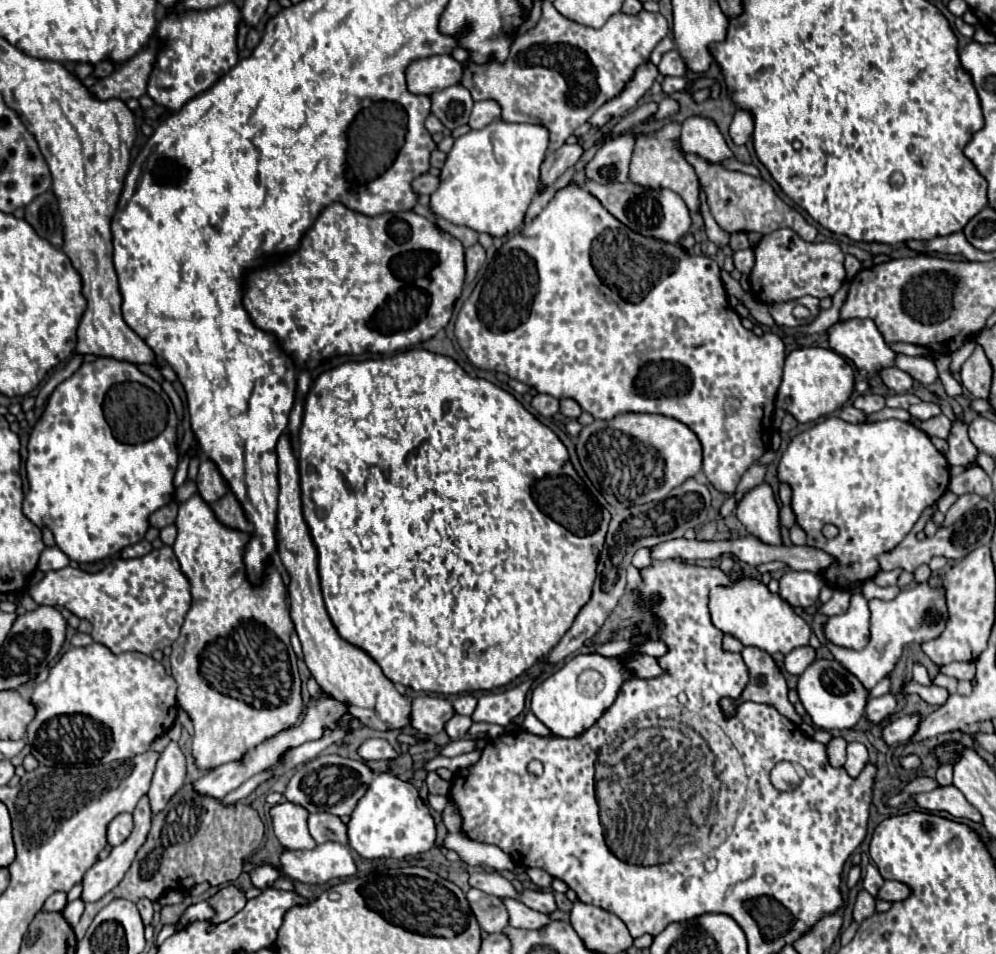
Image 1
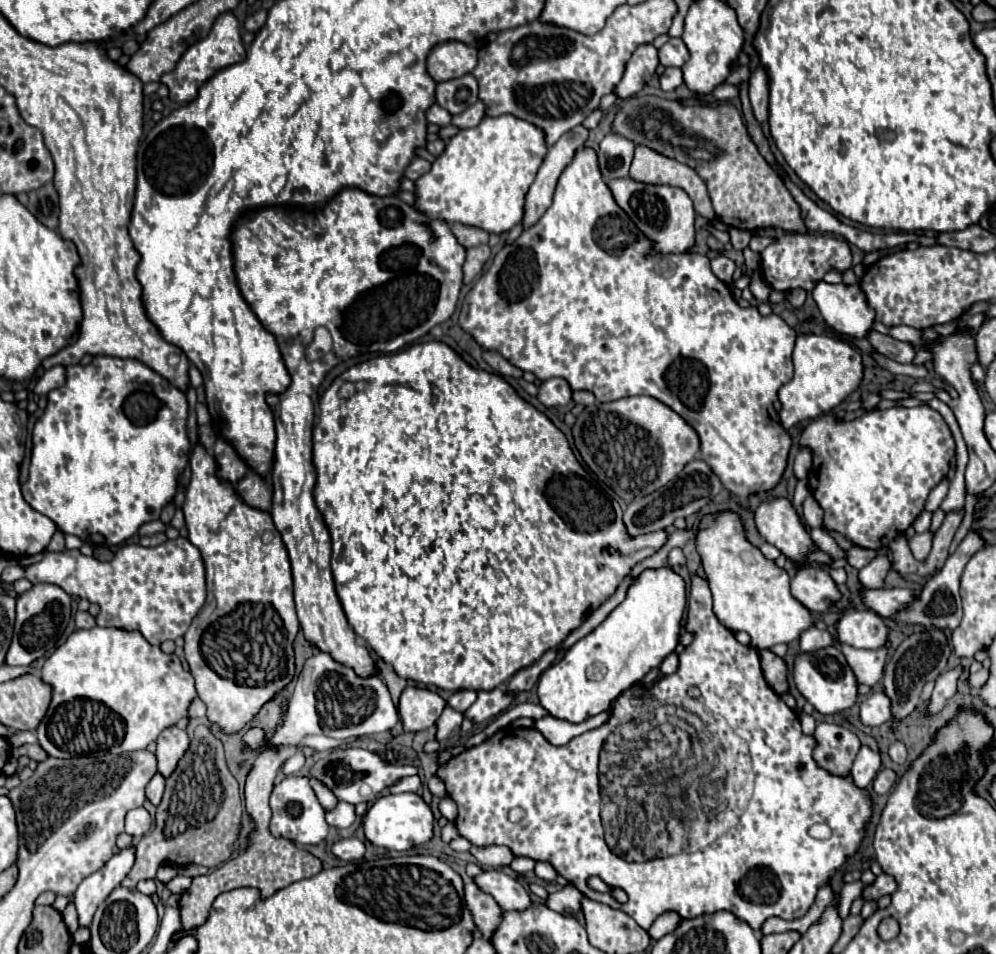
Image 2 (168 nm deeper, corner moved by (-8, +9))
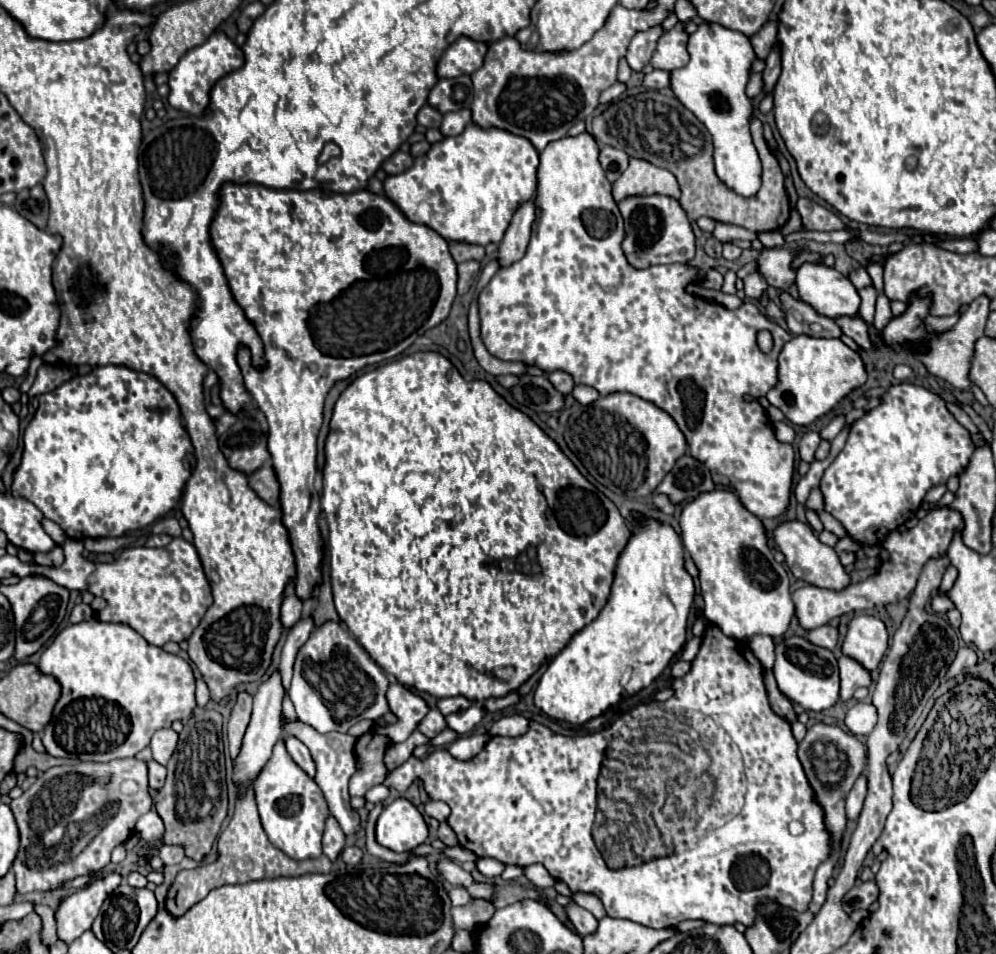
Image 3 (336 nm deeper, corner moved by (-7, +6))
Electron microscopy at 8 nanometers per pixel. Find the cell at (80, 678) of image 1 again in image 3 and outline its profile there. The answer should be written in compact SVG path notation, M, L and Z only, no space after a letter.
M97 618L69 624L41 654L39 670L55 676L63 688L53 718L43 730L43 744L51 756L93 762L131 758L149 746L153 732L169 728L175 720L187 720L195 708L195 676L189 662L151 646L139 632L125 624L101 622Z

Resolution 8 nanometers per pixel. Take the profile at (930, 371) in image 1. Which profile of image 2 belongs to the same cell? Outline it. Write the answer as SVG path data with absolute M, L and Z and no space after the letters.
M870 331L866 339L872 343L872 347L874 347L880 355L884 355L884 357L888 357L888 359L892 359L892 361L898 361L898 363L912 363L914 355L916 355L916 349L910 347L910 343L896 341L894 337L882 335L882 333L878 333L878 331Z

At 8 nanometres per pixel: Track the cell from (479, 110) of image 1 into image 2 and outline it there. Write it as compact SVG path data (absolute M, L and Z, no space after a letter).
M478 101L478 103L470 105L462 115L452 117L452 121L454 121L454 125L468 129L468 127L476 127L484 119L484 115L486 115L486 107L484 107L482 101Z

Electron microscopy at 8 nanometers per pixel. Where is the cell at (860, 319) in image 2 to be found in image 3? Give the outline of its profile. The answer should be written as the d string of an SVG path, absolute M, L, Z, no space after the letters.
M811 262L801 264L795 272L795 286L799 298L823 316L857 316L861 298L855 286L831 266Z

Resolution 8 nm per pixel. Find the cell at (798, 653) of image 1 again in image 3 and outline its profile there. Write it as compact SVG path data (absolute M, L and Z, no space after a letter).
M819 626L811 632L807 632L807 640L817 644L817 646L823 646L827 650L833 650L837 646L837 640L839 640L839 630L833 626Z

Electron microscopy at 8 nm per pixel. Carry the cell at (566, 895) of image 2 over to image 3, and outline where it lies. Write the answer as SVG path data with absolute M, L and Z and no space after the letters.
M571 902L567 908L567 914L569 914L569 920L573 922L575 930L579 936L585 936L585 934L593 934L593 930L597 930L597 920L591 912L587 912L585 908L577 906L575 902Z

